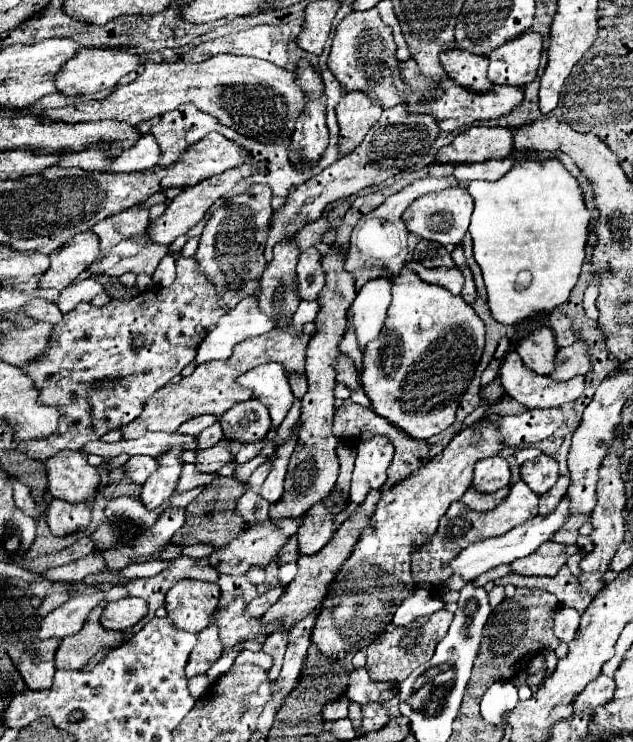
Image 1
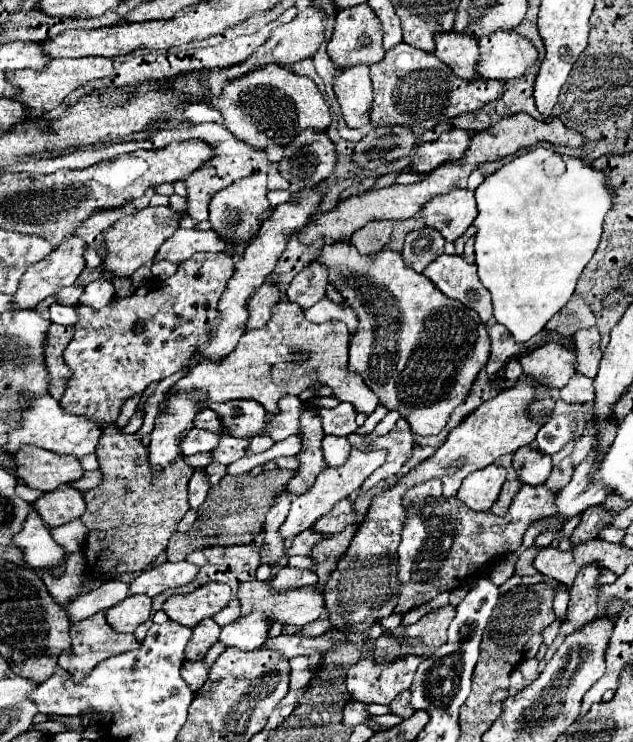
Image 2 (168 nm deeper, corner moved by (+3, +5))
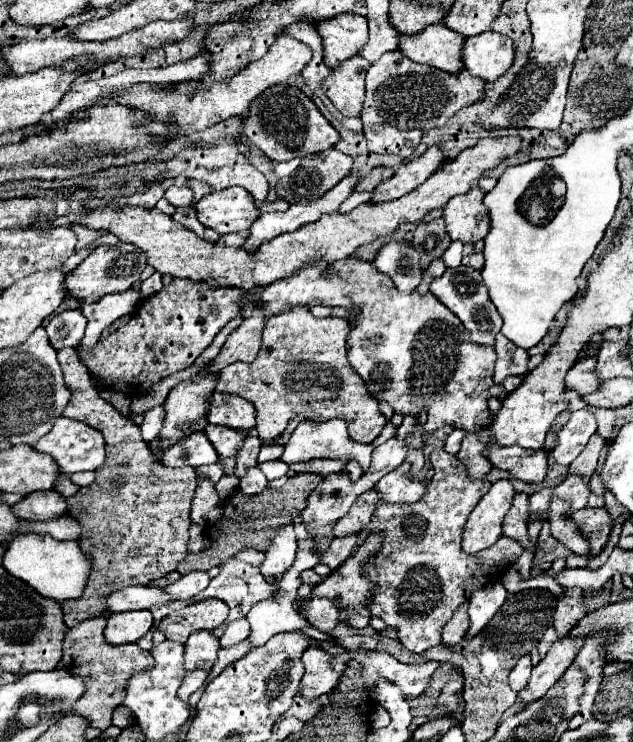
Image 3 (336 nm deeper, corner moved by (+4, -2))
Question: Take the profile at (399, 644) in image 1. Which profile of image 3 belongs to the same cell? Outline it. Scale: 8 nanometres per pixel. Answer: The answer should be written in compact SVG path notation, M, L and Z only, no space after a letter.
M462 603L454 611L452 619L444 625L444 631L442 631L442 643L444 645L458 645L464 639L464 633L468 629L468 613L466 613L466 609L468 609L468 603Z

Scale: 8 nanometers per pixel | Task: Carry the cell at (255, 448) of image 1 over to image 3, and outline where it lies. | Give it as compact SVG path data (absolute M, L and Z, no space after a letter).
M264 445L258 455L258 461L260 463L274 461L274 459L280 459L280 455L282 455L282 445Z

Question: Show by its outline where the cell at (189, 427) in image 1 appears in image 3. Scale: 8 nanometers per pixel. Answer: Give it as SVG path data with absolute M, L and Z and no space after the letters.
M210 423L206 425L204 433L210 439L210 443L214 445L214 449L218 451L220 459L222 457L234 457L242 439L246 437L240 431L234 431L230 427L220 427L220 425L210 425Z

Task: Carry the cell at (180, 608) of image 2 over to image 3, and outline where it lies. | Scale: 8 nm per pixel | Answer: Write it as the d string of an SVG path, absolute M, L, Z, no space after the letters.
M206 599L192 603L160 621L160 629L164 631L166 639L184 643L190 633L198 629L216 629L228 617L228 605L220 599Z

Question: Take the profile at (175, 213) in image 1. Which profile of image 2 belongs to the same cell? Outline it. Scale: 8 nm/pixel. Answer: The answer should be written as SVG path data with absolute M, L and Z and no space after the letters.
M147 206L141 212L137 212L135 216L127 216L121 218L119 222L115 222L113 226L109 226L103 232L103 246L105 246L105 260L101 264L101 268L109 274L113 274L115 278L129 278L139 266L143 266L145 262L153 260L159 246L173 236L173 232L179 228L179 214L175 214L169 206Z

